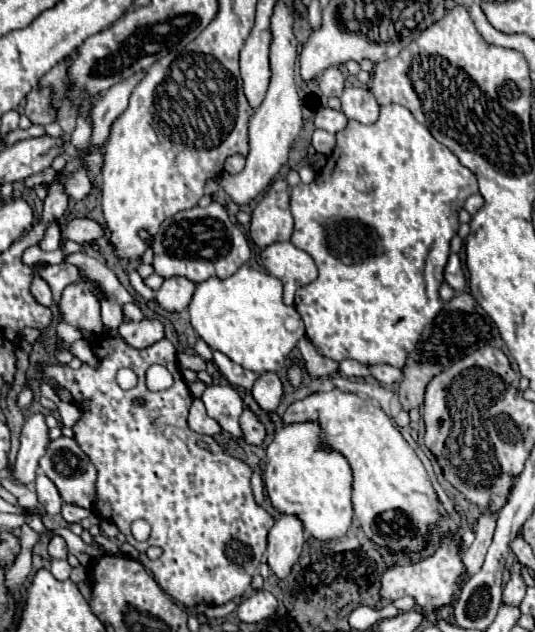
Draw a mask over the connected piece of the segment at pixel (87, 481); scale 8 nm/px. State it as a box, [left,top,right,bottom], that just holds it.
[40,436,96,510]

